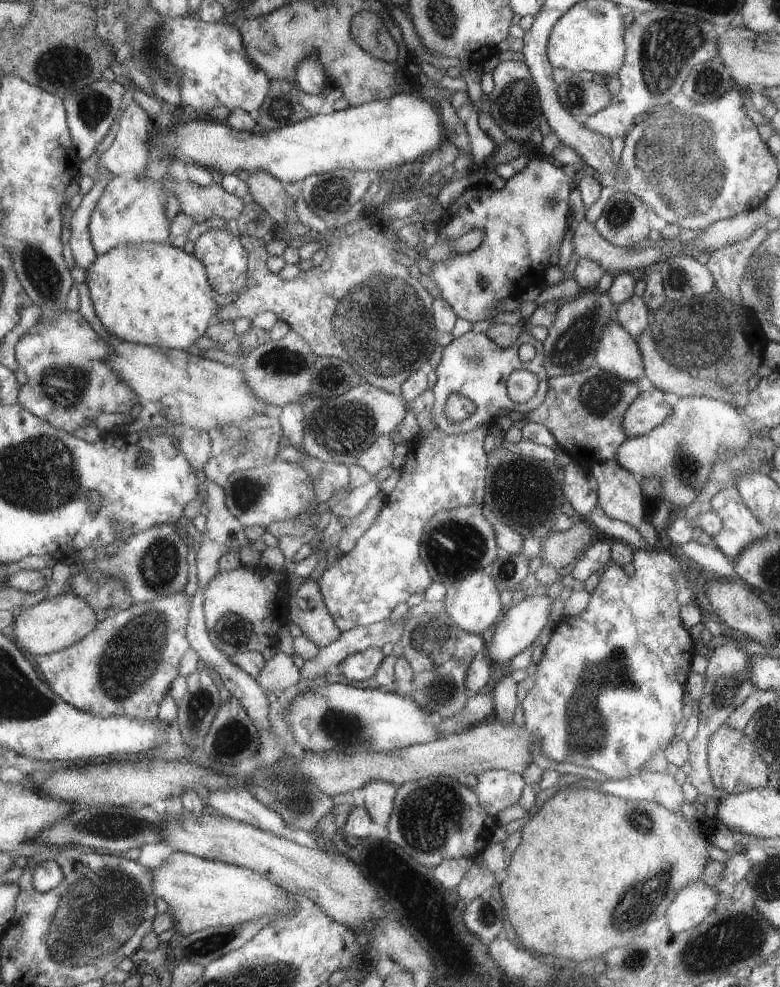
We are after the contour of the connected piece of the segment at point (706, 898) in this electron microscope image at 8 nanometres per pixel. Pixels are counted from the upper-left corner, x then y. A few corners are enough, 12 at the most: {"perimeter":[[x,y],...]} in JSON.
{"perimeter":[[701,879],[680,889],[667,908],[671,931],[699,924],[719,894]]}

